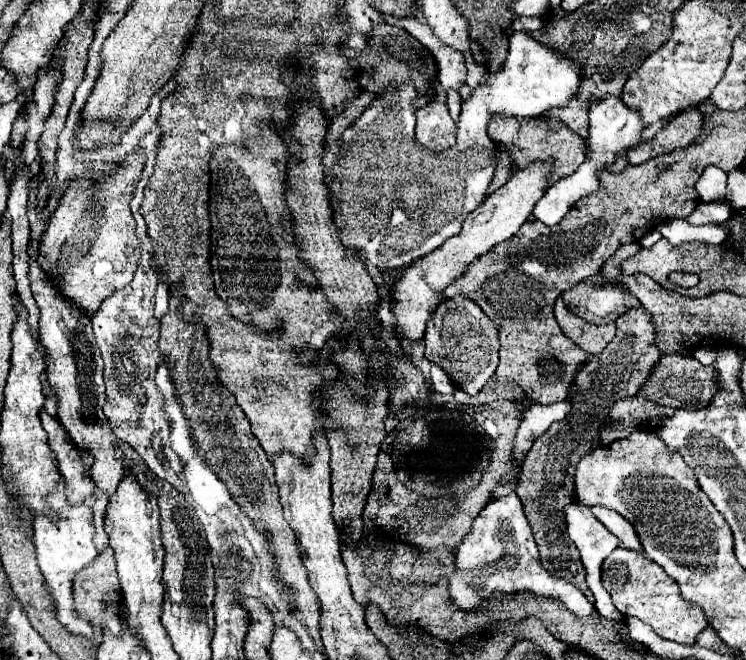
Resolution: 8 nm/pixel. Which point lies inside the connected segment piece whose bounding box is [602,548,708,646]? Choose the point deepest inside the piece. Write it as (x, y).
(640, 588)

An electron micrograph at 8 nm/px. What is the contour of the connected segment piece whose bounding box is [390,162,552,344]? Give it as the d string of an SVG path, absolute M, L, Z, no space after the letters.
M534 162L526 170L518 170L516 174L512 174L502 188L490 194L484 204L480 204L476 210L472 210L472 214L468 214L460 234L448 238L448 242L444 242L440 250L434 250L426 258L416 260L402 272L402 278L396 280L390 288L394 302L392 314L396 316L396 336L400 340L408 340L410 344L420 342L424 338L428 320L432 318L436 306L442 302L444 288L458 280L478 256L486 254L488 250L492 250L492 246L512 238L518 232L518 228L532 214L534 204L546 192L546 180L552 168L548 164L552 162Z

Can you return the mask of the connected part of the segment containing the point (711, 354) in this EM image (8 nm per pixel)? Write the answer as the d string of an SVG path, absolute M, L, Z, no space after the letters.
M698 348L696 352L694 352L694 358L698 360L698 362L702 362L704 366L710 366L712 362L716 362L716 350L712 350L712 348Z

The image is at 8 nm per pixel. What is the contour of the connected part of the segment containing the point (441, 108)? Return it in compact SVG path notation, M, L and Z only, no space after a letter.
M432 102L416 110L416 140L428 150L442 152L456 144L456 122L450 118L446 104Z

